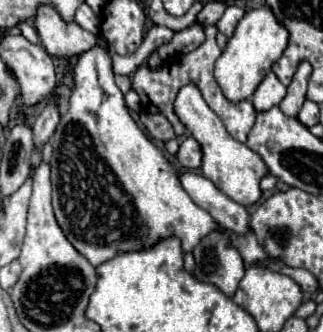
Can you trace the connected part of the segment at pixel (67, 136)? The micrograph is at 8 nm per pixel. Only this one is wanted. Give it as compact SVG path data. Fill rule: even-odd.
M98 36L94 48L78 56L76 66L72 68L72 80L74 86L70 106L62 114L60 124L52 136L54 156L50 160L52 208L68 242L92 266L98 266L120 252L150 248L152 244L168 236L178 236L182 240L184 252L194 250L200 238L216 228L216 222L204 208L194 204L194 200L180 184L180 172L176 170L176 166L148 140L148 136L130 116L124 94L114 82L112 56L102 36Z

